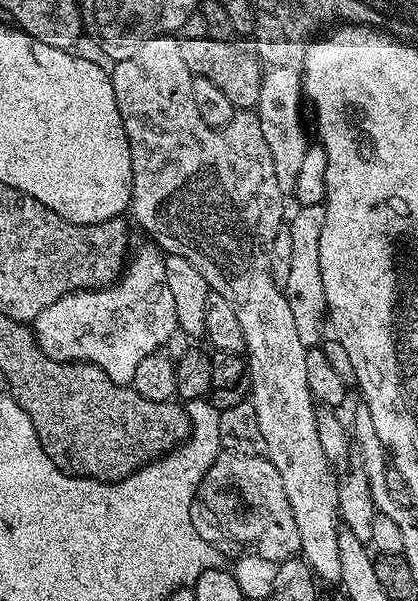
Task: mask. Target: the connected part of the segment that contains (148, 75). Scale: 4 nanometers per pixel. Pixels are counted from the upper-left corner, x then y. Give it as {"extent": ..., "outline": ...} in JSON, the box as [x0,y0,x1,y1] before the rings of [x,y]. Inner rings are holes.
{"extent":[109,34,341,583],"outline":[[[159,34],[156,38],[145,40],[133,56],[125,60],[115,62],[109,70],[111,83],[113,84],[113,96],[117,96],[117,108],[121,112],[121,120],[125,124],[125,132],[129,140],[129,156],[133,168],[133,184],[131,185],[130,213],[135,213],[141,229],[148,234],[150,241],[163,251],[164,255],[176,254],[185,256],[201,276],[205,276],[208,287],[214,293],[225,296],[229,304],[233,304],[233,312],[237,316],[237,324],[243,333],[243,344],[247,360],[247,372],[249,375],[249,400],[257,412],[257,420],[261,424],[261,436],[265,436],[267,445],[265,456],[277,468],[281,476],[281,484],[285,484],[285,496],[289,496],[289,508],[293,508],[293,520],[297,520],[297,532],[301,535],[301,557],[304,562],[311,565],[311,571],[316,579],[327,582],[338,583],[341,578],[340,549],[338,548],[338,534],[341,529],[341,519],[338,506],[338,490],[340,479],[335,478],[333,463],[325,456],[321,448],[321,436],[317,436],[317,420],[315,411],[317,403],[309,392],[309,380],[305,376],[305,356],[308,347],[301,344],[301,336],[297,336],[297,327],[293,320],[293,311],[289,308],[289,300],[286,293],[273,280],[273,272],[269,264],[269,250],[273,244],[273,236],[284,225],[283,198],[285,191],[281,184],[277,184],[277,172],[273,169],[273,152],[269,152],[269,144],[265,144],[265,136],[261,136],[261,124],[259,115],[255,112],[236,112],[233,120],[228,126],[212,128],[201,120],[201,112],[197,112],[197,103],[193,100],[193,75],[189,72],[185,59],[181,56],[181,44],[179,38],[169,34]]]}

